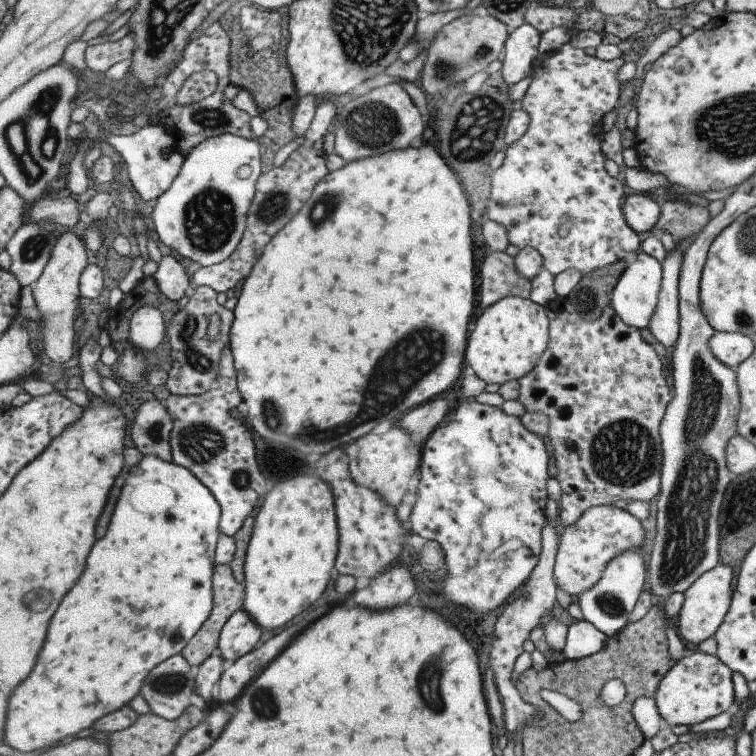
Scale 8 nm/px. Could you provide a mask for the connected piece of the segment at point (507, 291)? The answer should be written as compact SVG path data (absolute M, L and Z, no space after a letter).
M492 251L480 270L480 305L489 308L508 296L531 299L532 280L516 265L515 258L505 252Z

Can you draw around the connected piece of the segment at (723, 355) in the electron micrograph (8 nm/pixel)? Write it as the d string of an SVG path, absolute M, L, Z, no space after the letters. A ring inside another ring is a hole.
M715 331L709 340L710 351L725 366L734 369L753 352L753 338L741 333Z

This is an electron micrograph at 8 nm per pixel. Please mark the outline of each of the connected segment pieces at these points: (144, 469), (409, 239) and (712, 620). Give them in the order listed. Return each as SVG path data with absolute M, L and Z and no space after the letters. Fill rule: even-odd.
M157 455L144 459L131 468L127 478L127 486L117 502L109 532L103 540L95 544L91 558L87 562L87 570L77 586L63 598L63 606L59 606L59 614L55 614L55 622L51 622L51 634L47 636L47 646L43 646L43 658L39 658L39 666L35 666L35 674L15 690L15 698L11 698L11 722L7 722L7 736L5 744L21 752L35 752L35 750L50 749L55 744L61 744L67 738L89 733L94 724L108 714L122 709L129 704L139 692L142 692L146 678L151 671L162 662L175 655L181 655L190 640L202 629L214 609L214 574L217 568L216 549L222 536L221 531L222 506L212 493L212 490L187 467L169 462Z
M431 144L362 158L331 171L315 187L312 197L294 219L266 246L266 252L242 284L238 305L233 310L236 317L230 332L231 348L238 370L239 390L249 406L247 418L253 430L267 440L299 448L305 454L316 452L324 456L368 435L381 422L397 424L411 408L449 390L463 374L467 338L470 338L469 324L473 312L477 312L475 276L471 204L457 180L457 174ZM315 214L323 214L323 222L319 222Z
M719 563L713 569L709 569L706 573L703 573L691 585L691 588L684 592L686 601L678 616L678 628L682 638L687 642L690 649L696 649L697 644L706 638L713 637L717 632L718 626L727 612L727 606L729 606L731 576L733 576L731 568Z

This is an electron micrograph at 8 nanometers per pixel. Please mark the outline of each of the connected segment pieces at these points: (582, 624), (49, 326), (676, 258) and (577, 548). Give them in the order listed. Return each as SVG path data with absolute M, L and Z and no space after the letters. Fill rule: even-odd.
M587 620L572 621L568 627L563 654L569 659L584 659L605 650L610 637Z
M63 231L55 243L50 262L43 271L42 277L33 284L34 297L42 312L41 320L43 346L46 354L55 363L67 362L75 354L75 319L81 302L81 280L83 271L89 265L85 240L79 232Z
M674 247L666 253L662 262L664 271L662 292L658 308L655 309L650 332L665 346L674 348L678 344L681 330L682 314L680 313L680 278L685 252Z
M614 505L591 507L573 525L564 527L556 556L556 583L567 594L580 598L603 578L610 562L629 551L641 551L645 544L645 528L641 520L627 509Z

